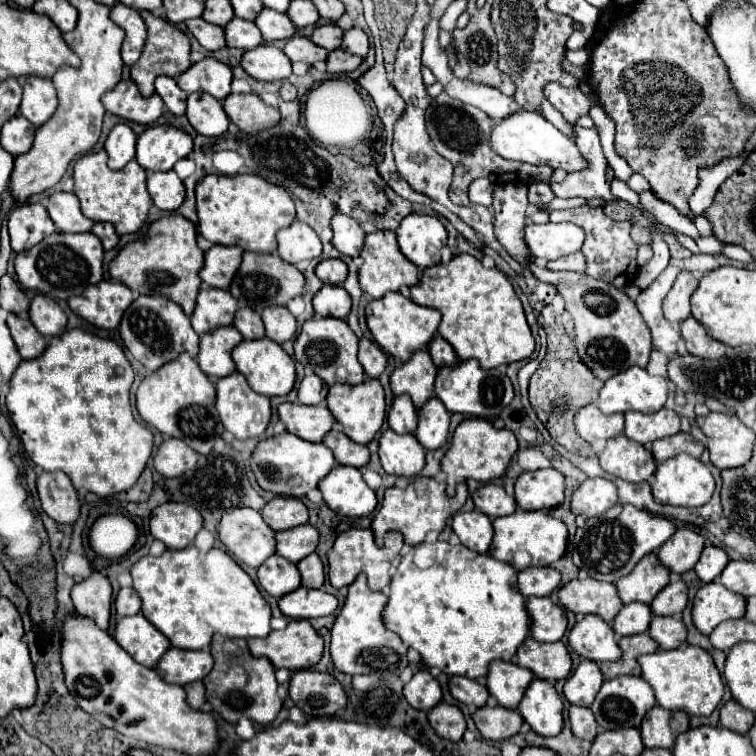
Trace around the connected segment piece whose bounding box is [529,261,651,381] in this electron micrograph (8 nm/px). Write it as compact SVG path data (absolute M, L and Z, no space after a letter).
M533 261L529 263L529 271L537 281L545 281L549 285L555 285L557 293L565 301L565 309L573 319L575 327L575 349L579 359L593 371L593 375L601 381L607 381L609 377L637 365L645 367L651 355L651 333L647 323L643 321L641 313L635 307L635 301L631 301L623 291L617 287L589 277L587 273L559 273L549 271Z

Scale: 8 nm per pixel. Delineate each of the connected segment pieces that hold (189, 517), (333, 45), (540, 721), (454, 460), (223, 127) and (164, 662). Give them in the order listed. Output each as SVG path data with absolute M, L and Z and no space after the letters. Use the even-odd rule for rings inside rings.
M167 501L155 507L149 515L149 531L163 541L167 549L185 549L193 543L203 527L203 517L193 505Z
M321 25L315 27L315 31L311 33L311 41L327 51L339 49L341 47L341 37L343 37L343 29L339 29L337 25Z
M533 679L517 711L541 737L555 737L563 727L563 701L551 681Z
M485 419L461 421L453 433L451 447L447 449L447 453L441 459L441 471L447 475L445 493L449 497L453 497L456 494L457 483L467 481L467 479L475 479L479 483L489 483L497 477L501 477L515 451L517 451L517 439L509 429L495 429ZM469 475L487 475L487 477L469 477Z
M193 93L187 99L187 119L193 129L205 137L219 137L227 131L229 117L223 111L221 101L205 93Z
M177 647L167 649L167 653L161 657L161 661L155 667L161 679L175 685L187 685L185 681L191 683L203 679L205 673L209 673L209 669L213 669L213 657L209 649L185 651Z

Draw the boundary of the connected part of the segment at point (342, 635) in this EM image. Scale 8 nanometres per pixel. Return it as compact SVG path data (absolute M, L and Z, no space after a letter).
M361 573L349 585L347 599L331 629L331 659L333 665L347 675L399 675L407 667L407 647L403 641L389 633L381 621L385 595L367 587L367 577Z

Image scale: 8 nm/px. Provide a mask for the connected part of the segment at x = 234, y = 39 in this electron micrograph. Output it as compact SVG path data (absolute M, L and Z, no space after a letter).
M235 17L225 25L225 41L227 41L227 47L239 47L247 51L257 47L263 41L263 37L259 29L253 25L253 21Z

